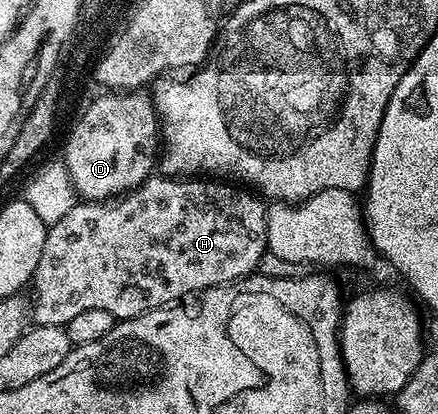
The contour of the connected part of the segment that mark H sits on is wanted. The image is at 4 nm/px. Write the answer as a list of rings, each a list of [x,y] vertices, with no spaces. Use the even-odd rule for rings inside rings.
[[[151,177],[144,180],[140,186],[127,191],[125,195],[109,201],[75,202],[74,207],[70,208],[60,221],[51,223],[46,228],[44,253],[40,253],[40,265],[36,265],[36,273],[32,280],[34,303],[32,299],[30,319],[40,327],[44,325],[66,327],[73,319],[80,318],[85,311],[107,311],[112,317],[111,320],[121,321],[140,317],[145,311],[157,311],[160,307],[177,304],[181,300],[178,299],[181,295],[190,295],[193,291],[201,293],[207,287],[224,287],[236,283],[258,271],[260,257],[268,250],[266,208],[267,204],[253,190],[243,189],[230,181],[211,181],[206,177]]]

